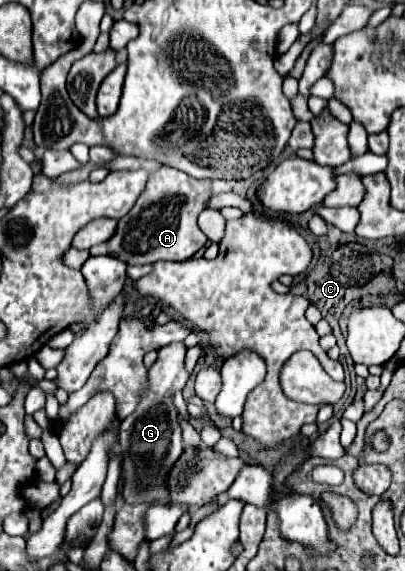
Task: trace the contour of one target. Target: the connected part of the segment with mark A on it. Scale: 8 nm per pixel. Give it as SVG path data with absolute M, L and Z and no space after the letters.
M162 165L150 173L144 193L138 197L132 211L118 221L114 237L90 247L90 255L112 255L128 265L144 265L164 261L186 261L206 245L206 235L200 231L196 219L206 209L210 197L222 191L232 191L230 181L222 179L194 179L184 171Z

